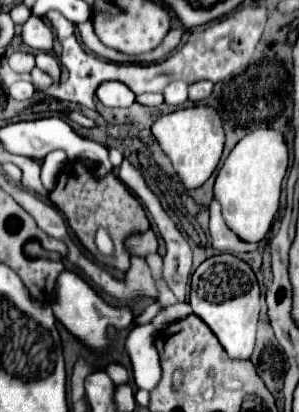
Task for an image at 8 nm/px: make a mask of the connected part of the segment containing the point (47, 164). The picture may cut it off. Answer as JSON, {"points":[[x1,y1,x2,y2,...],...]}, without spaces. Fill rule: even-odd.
{"points":[[51,151,45,159,43,159,43,165,41,165,41,181,43,181,43,187,47,191,51,191,55,185,57,185,57,177,59,177,59,171,63,167,63,161,67,159,67,155,63,155,63,151]]}

